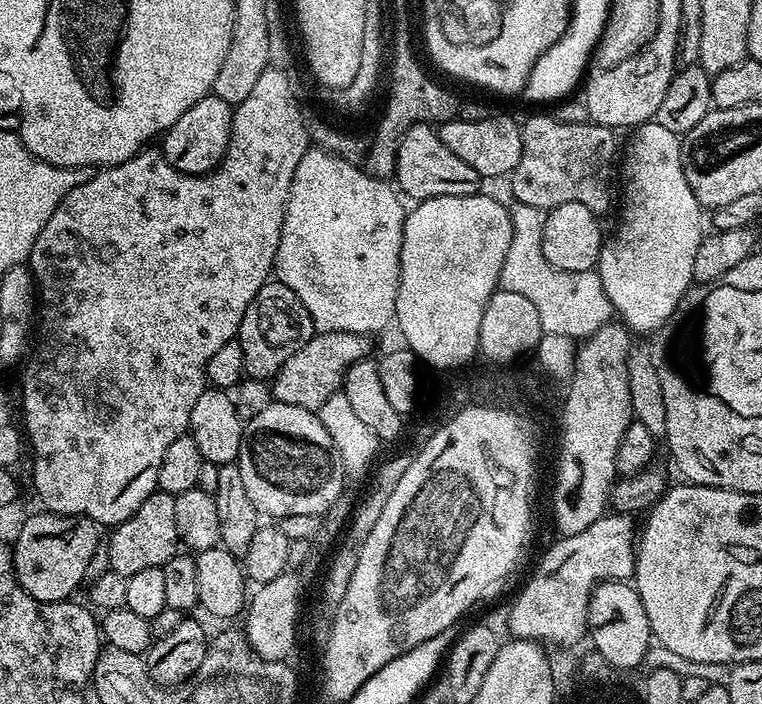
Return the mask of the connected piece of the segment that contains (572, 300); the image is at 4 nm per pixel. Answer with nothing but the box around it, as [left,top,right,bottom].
[499,203,613,340]

